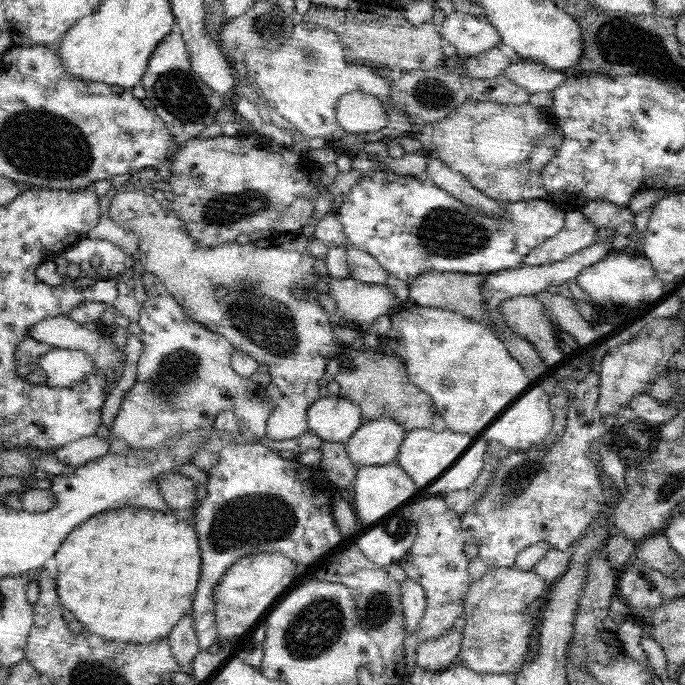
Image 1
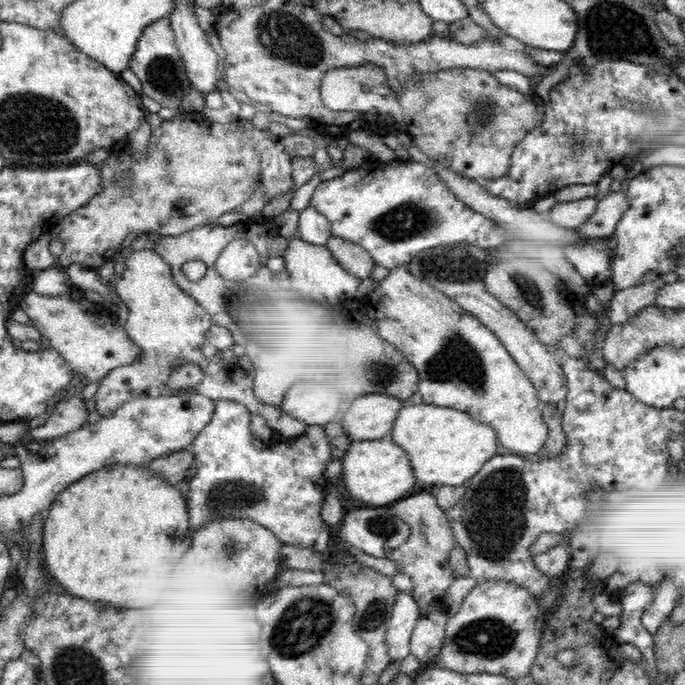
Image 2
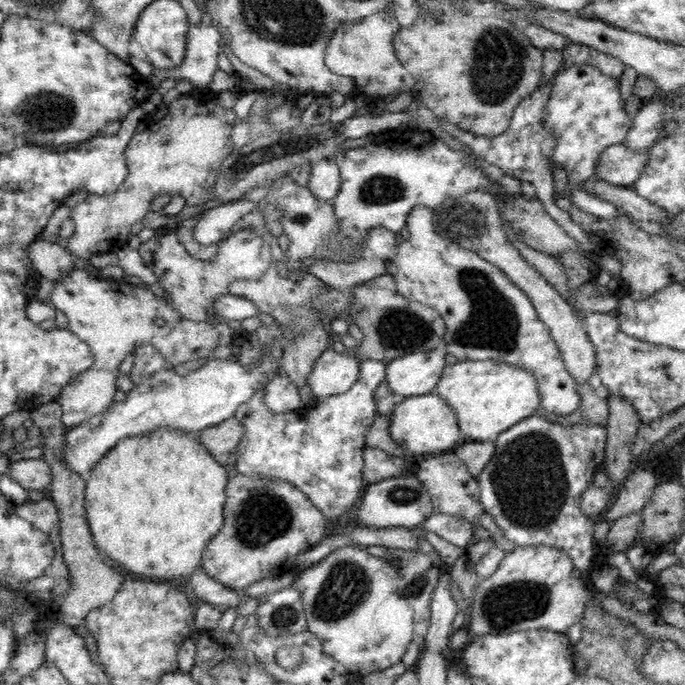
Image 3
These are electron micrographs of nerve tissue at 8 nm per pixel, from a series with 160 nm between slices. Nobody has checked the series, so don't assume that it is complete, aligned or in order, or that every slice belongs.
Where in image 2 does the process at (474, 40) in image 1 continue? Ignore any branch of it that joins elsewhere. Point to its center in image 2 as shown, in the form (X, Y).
(440, 6)

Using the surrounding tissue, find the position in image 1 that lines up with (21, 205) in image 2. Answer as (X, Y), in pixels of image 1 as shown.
(37, 225)

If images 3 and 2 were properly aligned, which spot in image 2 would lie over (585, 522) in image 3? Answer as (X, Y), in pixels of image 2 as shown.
(548, 572)

